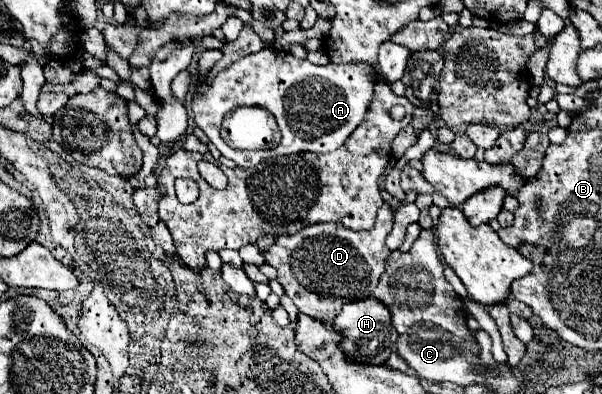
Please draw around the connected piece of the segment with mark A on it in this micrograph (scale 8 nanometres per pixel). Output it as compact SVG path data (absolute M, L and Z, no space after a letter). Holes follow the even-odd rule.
M385 41L379 47L379 63L377 65L369 65L369 63L313 65L307 59L297 59L291 53L285 53L281 49L267 47L267 49L261 49L261 51L253 53L253 55L247 55L247 57L235 61L231 67L221 71L211 81L209 89L205 91L205 95L193 97L191 111L193 111L193 117L195 117L195 125L199 129L203 129L203 133L221 151L221 155L227 157L227 159L233 159L241 167L253 167L253 165L257 165L263 159L279 157L279 155L291 155L291 153L305 153L305 151L329 153L329 151L341 147L345 143L345 139L365 119L365 113L367 113L367 109L369 109L369 105L371 105L373 97L375 97L375 85L377 85L379 77L383 77L385 83L389 83L389 85L403 77L405 65L407 65L407 57L409 57L407 47L401 47L401 45L391 43L391 41ZM239 105L257 105L257 107L263 107L269 113L273 113L273 117L277 119L277 125L281 129L281 143L273 151L235 151L231 147L223 147L223 139L219 135L221 119L223 119L225 113L233 111Z

